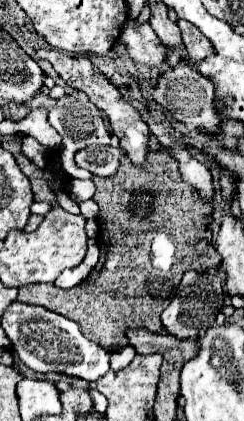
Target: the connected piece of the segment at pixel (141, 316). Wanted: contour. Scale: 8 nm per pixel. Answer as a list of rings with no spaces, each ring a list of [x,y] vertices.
[[[159,148],[159,150],[155,150],[155,152],[149,152],[143,166],[135,166],[127,156],[123,156],[121,162],[119,162],[117,174],[113,174],[113,176],[109,176],[109,178],[93,178],[93,182],[95,182],[95,188],[97,188],[93,200],[99,204],[99,218],[97,218],[97,222],[99,222],[99,234],[97,234],[97,244],[99,244],[99,248],[101,248],[101,258],[99,258],[97,266],[93,268],[93,272],[91,272],[81,284],[77,284],[75,288],[69,288],[69,290],[61,290],[61,288],[57,288],[55,284],[23,286],[23,288],[19,288],[17,302],[33,304],[33,306],[43,306],[43,308],[47,308],[47,310],[51,310],[51,312],[57,312],[57,314],[61,314],[61,316],[65,316],[65,318],[69,318],[69,320],[75,320],[87,340],[99,344],[101,348],[105,348],[105,350],[109,350],[109,352],[115,352],[115,350],[127,346],[127,336],[123,334],[123,330],[127,330],[129,326],[143,326],[143,328],[147,328],[147,330],[151,330],[151,332],[163,330],[163,324],[159,322],[159,316],[161,316],[161,310],[167,308],[167,302],[171,302],[171,298],[175,296],[181,276],[183,276],[187,270],[203,272],[205,268],[219,266],[219,264],[221,264],[221,256],[219,256],[219,254],[195,254],[195,252],[193,252],[193,246],[195,246],[199,240],[211,240],[211,226],[209,226],[207,220],[211,218],[211,212],[213,212],[213,210],[211,210],[211,204],[201,198],[201,194],[199,194],[197,188],[193,188],[193,186],[189,186],[187,182],[183,182],[181,172],[179,172],[179,164],[177,164],[177,160],[173,158],[171,150]]]

